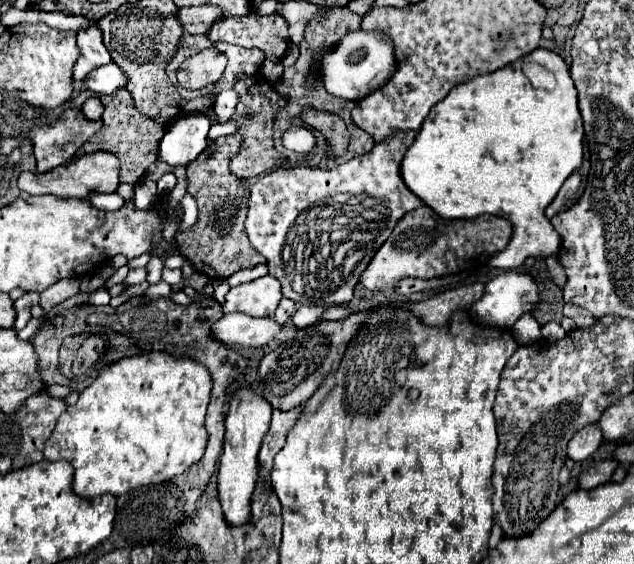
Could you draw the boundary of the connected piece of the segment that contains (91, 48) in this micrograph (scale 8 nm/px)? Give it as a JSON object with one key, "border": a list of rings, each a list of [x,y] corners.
{"border":[[[95,23],[83,31],[77,31],[77,47],[81,55],[73,67],[73,79],[83,79],[95,65],[105,65],[111,61],[109,51],[103,45],[103,33]]]}

